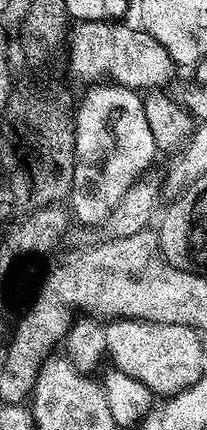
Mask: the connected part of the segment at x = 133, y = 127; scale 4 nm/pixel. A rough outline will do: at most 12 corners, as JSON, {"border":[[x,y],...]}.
{"border":[[97,82],[75,112],[72,215],[108,225],[154,167],[140,91]]}

